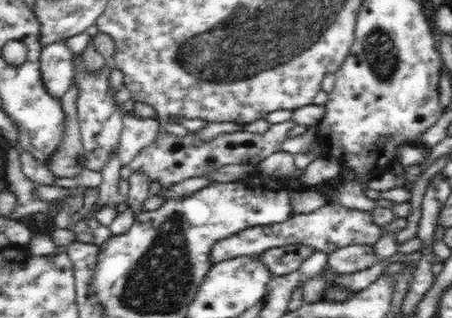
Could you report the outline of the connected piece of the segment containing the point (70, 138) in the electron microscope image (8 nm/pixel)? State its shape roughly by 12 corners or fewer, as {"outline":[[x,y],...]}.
{"outline":[[79,89],[64,93],[63,144],[47,168],[61,181],[81,175],[86,159],[77,119]]}

